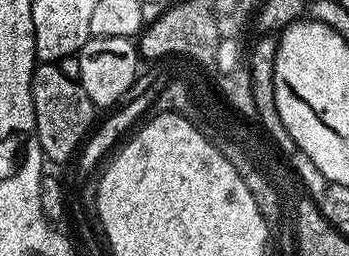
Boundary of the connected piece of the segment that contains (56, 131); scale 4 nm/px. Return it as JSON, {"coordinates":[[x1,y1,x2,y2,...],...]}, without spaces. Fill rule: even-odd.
{"coordinates":[[40,64,32,74,32,103,36,117,36,138,45,159,52,162,68,162,72,153,81,149,82,143,93,129,94,107,79,81,72,78,59,65]]}

